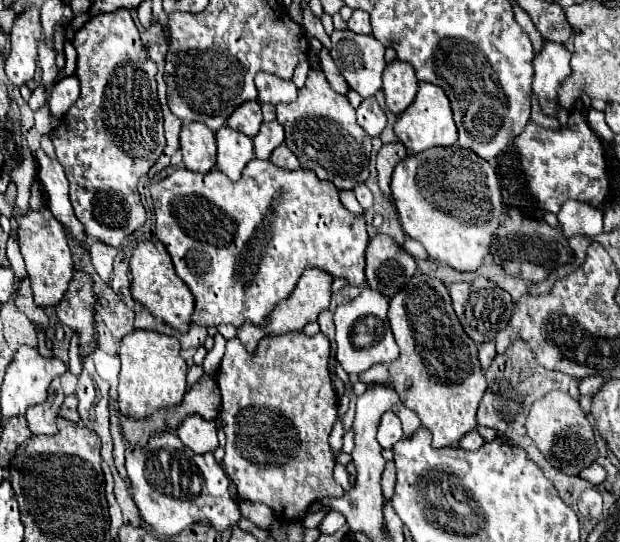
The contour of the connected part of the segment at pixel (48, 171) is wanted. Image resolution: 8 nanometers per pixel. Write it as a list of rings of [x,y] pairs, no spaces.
[[[42,150],[34,152],[36,164],[38,164],[38,178],[42,188],[48,192],[48,208],[52,216],[72,234],[72,238],[88,250],[88,238],[84,224],[76,218],[72,210],[72,202],[68,196],[68,180],[64,174],[64,168],[58,160],[50,160]]]

